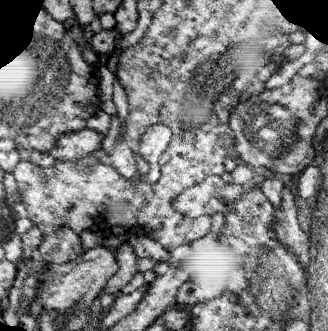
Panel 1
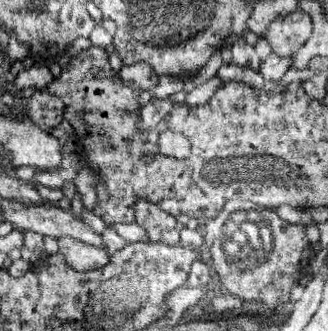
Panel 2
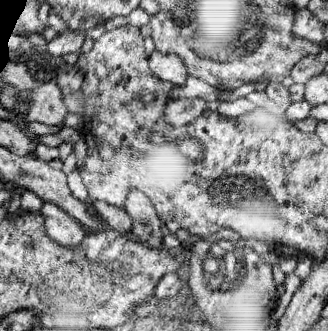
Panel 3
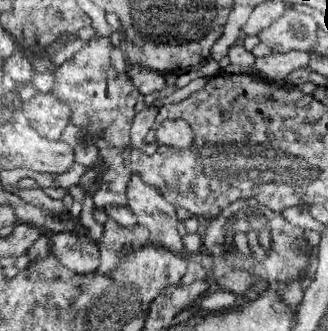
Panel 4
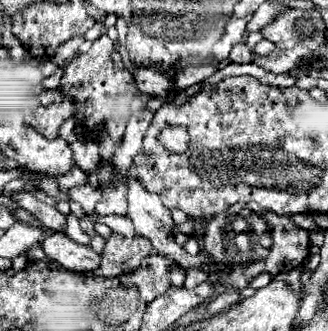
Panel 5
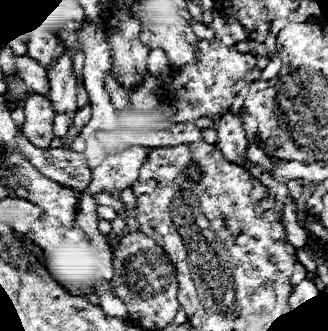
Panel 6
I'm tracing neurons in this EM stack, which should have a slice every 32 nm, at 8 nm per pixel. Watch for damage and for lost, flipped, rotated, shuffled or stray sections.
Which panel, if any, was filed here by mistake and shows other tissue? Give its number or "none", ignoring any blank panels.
none

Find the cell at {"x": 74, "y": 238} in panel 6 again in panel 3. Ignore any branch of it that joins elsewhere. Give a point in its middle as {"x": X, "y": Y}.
{"x": 170, "y": 285}

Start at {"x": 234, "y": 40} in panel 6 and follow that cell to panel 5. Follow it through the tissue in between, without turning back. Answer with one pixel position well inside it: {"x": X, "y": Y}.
{"x": 68, "y": 51}

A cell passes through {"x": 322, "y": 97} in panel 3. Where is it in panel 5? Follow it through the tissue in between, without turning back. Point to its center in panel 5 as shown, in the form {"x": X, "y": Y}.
{"x": 295, "y": 28}

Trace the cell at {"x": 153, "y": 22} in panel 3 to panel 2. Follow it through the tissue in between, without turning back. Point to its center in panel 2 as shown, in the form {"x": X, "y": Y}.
{"x": 176, "y": 2}

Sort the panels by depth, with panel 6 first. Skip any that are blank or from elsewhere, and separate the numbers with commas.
6, 5, 4, 1, 2, 3

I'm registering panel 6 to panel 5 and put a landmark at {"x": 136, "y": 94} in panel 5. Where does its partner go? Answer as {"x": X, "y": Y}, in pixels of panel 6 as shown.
{"x": 217, "y": 117}

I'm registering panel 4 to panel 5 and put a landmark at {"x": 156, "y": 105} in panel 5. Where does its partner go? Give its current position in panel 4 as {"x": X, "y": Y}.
{"x": 157, "y": 105}

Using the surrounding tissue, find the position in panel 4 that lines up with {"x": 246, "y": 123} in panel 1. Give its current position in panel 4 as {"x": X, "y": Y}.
{"x": 238, "y": 218}

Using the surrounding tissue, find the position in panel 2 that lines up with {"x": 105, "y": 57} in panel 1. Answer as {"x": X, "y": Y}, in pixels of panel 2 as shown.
{"x": 228, "y": 61}

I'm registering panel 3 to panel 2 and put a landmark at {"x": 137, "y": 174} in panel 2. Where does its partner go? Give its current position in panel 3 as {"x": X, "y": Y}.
{"x": 135, "y": 161}

